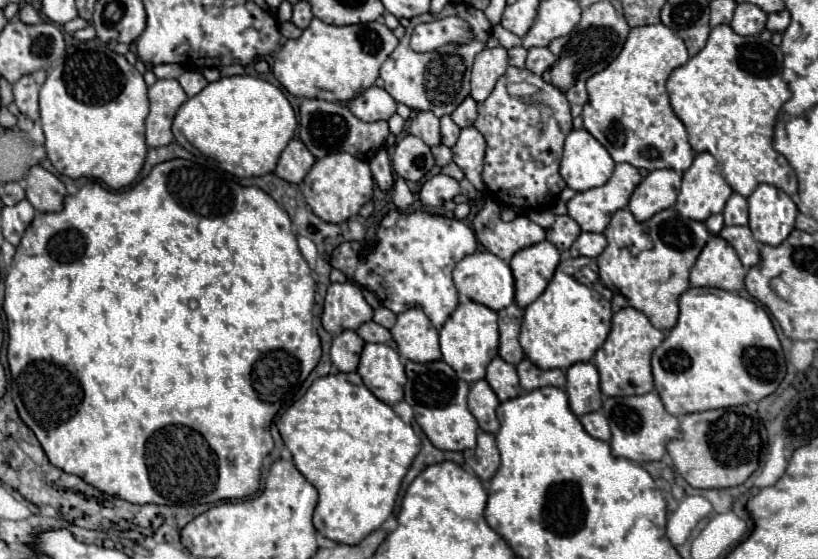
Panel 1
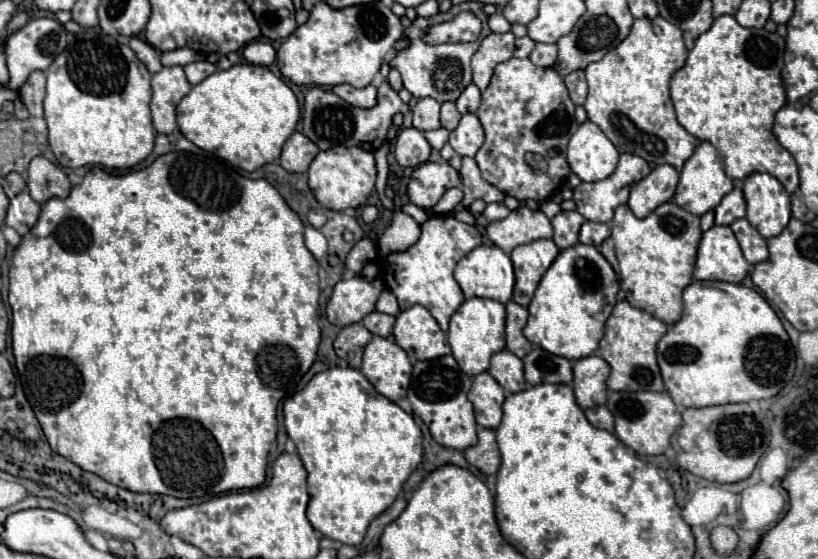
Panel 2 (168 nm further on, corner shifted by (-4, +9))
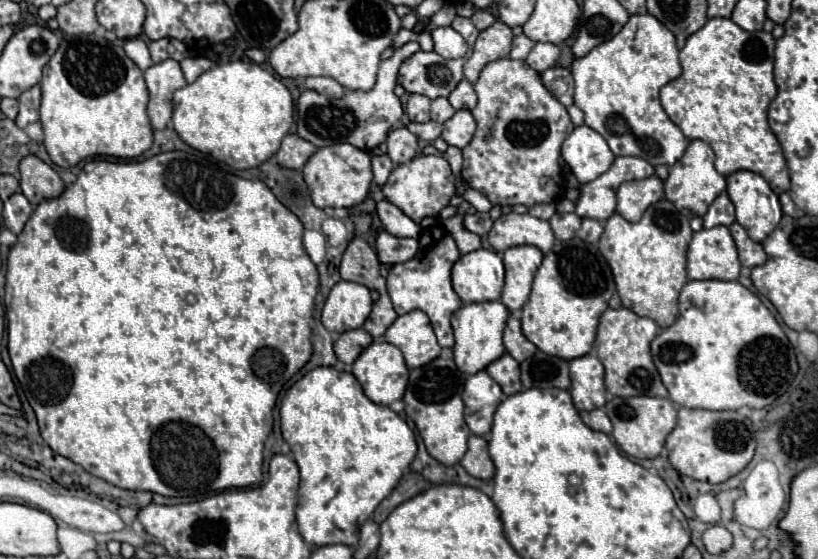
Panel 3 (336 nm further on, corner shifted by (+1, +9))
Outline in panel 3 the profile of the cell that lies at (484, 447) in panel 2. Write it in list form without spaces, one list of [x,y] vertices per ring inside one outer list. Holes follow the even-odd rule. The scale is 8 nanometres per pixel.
[[[469,436],[467,452],[461,460],[461,466],[475,478],[491,480],[495,474],[495,464],[487,452],[487,440],[481,436]]]

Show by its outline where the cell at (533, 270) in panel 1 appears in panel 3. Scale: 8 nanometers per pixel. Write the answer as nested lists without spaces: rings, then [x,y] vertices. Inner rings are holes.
[[[515,246],[505,250],[505,286],[501,292],[501,302],[513,312],[529,300],[531,284],[537,268],[541,266],[543,252],[533,246]]]

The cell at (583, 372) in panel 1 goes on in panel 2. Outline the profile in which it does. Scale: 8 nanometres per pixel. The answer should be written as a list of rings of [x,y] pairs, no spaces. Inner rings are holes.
[[[598,354],[588,358],[580,358],[574,362],[574,396],[580,408],[592,408],[598,404],[606,404],[606,378],[610,374],[610,366]]]

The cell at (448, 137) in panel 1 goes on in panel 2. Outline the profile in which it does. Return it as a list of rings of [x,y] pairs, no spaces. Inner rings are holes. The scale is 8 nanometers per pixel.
[[[444,102],[444,104],[442,104],[440,122],[442,122],[442,126],[444,126],[446,130],[454,130],[454,128],[458,126],[458,122],[460,122],[460,116],[462,116],[462,114],[456,110],[454,102]]]

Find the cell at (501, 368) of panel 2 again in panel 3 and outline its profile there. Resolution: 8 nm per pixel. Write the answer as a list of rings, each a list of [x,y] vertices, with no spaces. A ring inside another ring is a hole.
[[[503,354],[499,360],[495,360],[487,366],[487,372],[489,372],[489,376],[493,376],[493,380],[497,380],[497,384],[501,386],[501,390],[507,396],[523,390],[521,380],[519,380],[519,362],[513,356]]]

